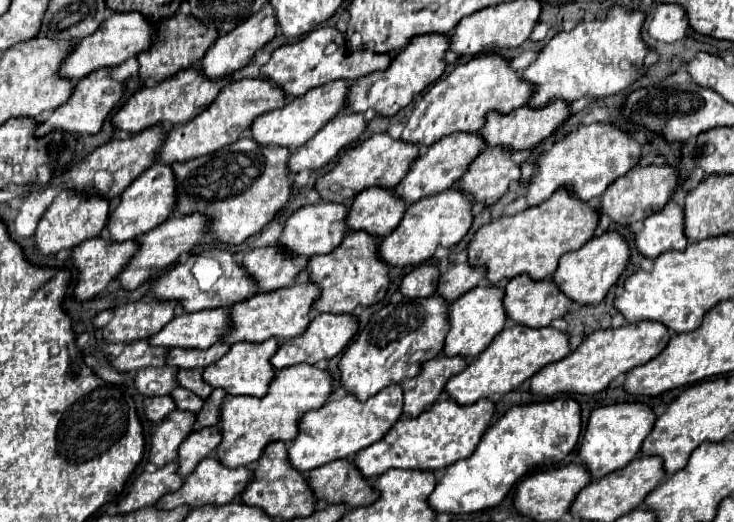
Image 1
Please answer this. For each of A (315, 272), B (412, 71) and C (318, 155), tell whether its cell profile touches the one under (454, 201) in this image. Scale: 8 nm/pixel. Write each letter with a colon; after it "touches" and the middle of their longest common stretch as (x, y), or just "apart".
A: touches (379, 257)
B: apart
C: apart

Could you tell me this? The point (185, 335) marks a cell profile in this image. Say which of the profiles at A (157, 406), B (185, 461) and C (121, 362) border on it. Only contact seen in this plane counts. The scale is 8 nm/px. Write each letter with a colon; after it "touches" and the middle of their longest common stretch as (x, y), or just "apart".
A: apart
B: apart
C: touches (157, 345)

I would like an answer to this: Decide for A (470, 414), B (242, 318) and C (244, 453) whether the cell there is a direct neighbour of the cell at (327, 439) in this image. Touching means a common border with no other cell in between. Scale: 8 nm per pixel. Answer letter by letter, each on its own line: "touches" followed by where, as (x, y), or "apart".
A: touches (377, 441)
B: apart
C: touches (300, 420)

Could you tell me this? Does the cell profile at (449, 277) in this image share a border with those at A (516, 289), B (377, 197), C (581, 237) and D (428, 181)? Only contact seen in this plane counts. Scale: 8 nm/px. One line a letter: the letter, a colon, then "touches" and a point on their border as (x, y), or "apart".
A: apart
B: apart
C: touches (478, 267)
D: apart

